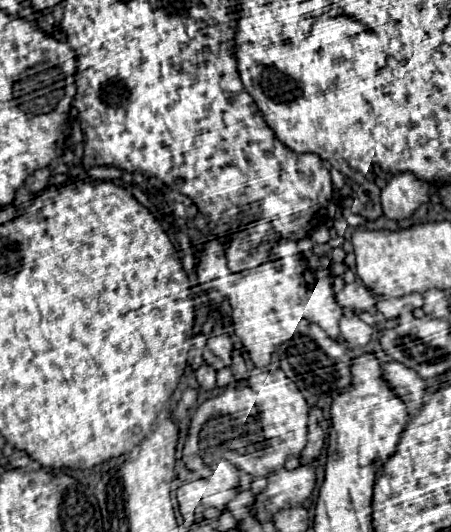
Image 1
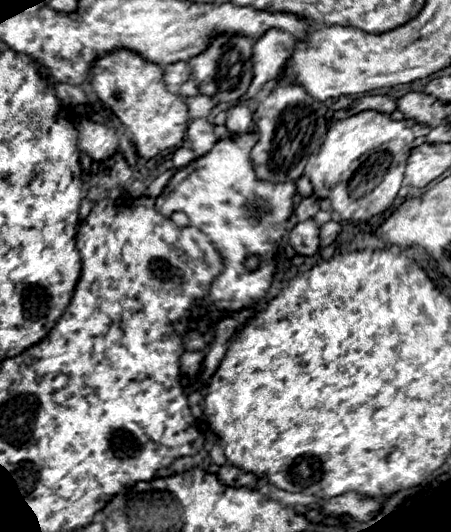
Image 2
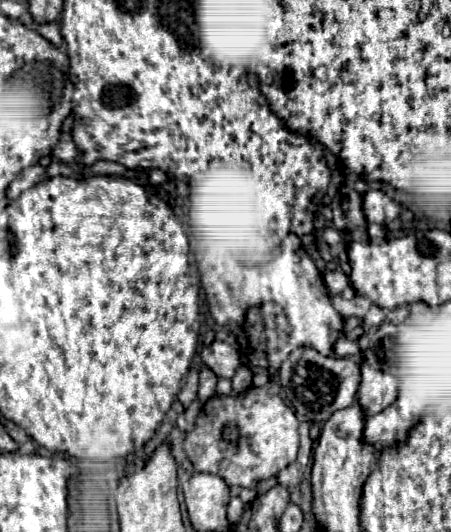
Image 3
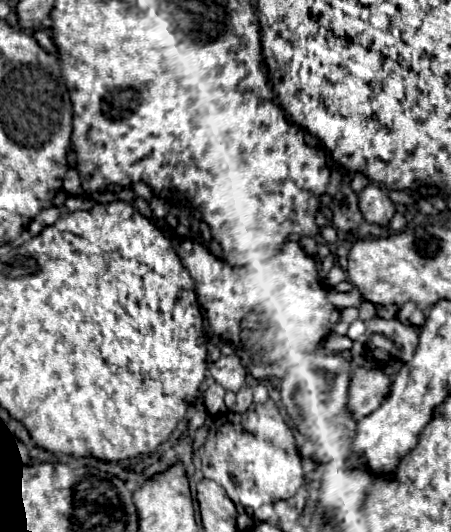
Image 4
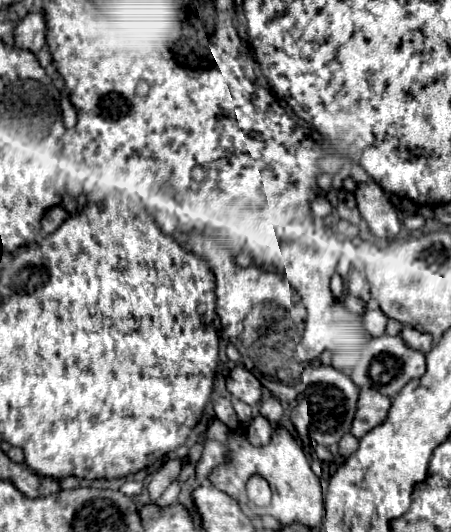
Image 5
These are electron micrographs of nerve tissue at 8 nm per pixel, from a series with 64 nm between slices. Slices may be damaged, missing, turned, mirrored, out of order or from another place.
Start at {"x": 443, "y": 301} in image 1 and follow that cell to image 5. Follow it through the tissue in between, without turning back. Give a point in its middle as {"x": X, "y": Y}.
{"x": 422, "y": 343}

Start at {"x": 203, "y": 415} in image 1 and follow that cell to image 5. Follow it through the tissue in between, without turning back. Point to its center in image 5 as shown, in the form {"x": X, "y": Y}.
{"x": 300, "y": 494}

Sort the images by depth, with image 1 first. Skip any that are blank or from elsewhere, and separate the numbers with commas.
1, 2, 3, 4, 5

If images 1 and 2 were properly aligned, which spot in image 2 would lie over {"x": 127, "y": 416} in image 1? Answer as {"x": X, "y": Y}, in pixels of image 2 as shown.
{"x": 388, "y": 287}

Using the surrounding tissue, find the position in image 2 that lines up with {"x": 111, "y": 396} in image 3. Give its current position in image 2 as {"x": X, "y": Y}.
{"x": 393, "y": 316}

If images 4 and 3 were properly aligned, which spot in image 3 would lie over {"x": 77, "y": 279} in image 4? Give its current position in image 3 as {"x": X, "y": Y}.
{"x": 62, "y": 261}

